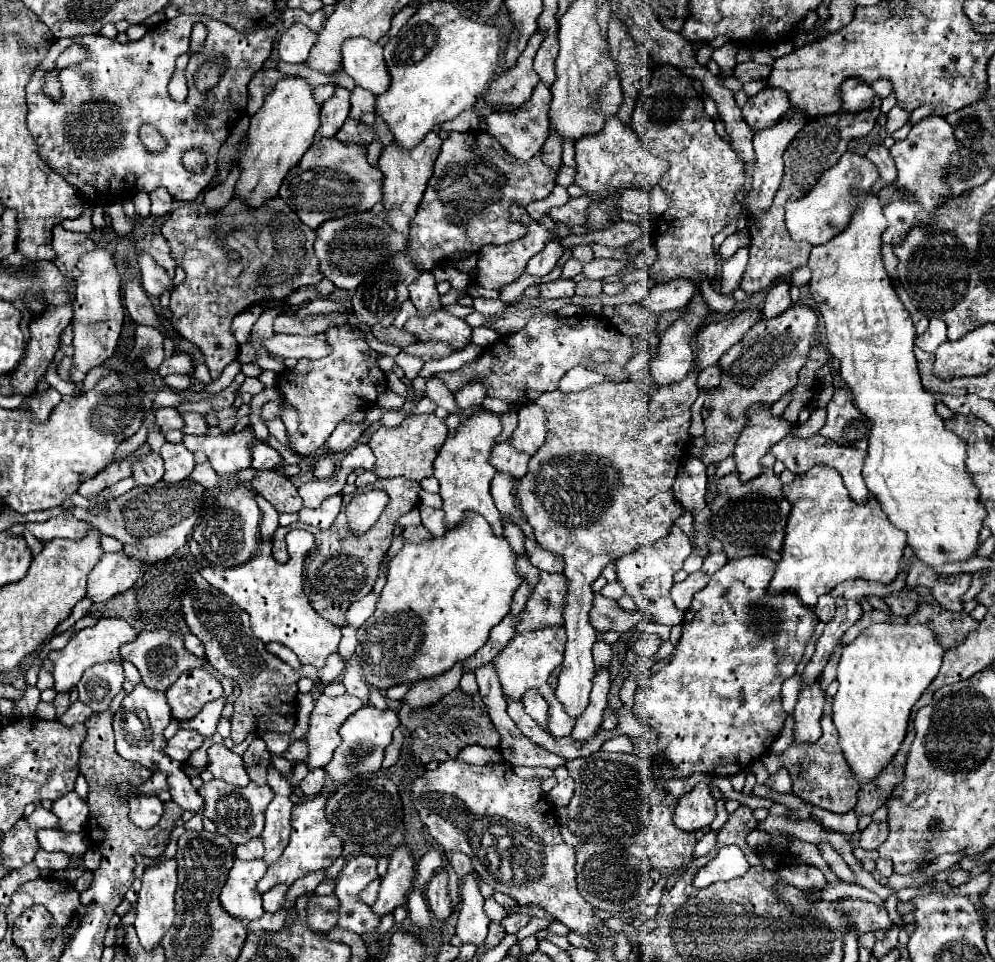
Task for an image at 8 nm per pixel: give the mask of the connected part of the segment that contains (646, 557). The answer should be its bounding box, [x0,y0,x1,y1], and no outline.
[615,525,691,625]

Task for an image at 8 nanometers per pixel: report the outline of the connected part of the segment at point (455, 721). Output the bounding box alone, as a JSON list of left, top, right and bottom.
[399,689,499,765]

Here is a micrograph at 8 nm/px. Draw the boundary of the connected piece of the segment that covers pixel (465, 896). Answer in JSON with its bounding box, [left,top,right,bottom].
[457,871,489,945]

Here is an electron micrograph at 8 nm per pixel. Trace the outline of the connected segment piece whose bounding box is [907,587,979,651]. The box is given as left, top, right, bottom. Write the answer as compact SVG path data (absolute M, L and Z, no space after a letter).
M917 587L917 591L919 591L919 595L925 595L925 601L919 605L919 611L917 611L915 615L907 617L907 623L911 623L911 625L917 625L917 623L927 625L927 627L935 633L935 639L939 639L939 645L941 645L945 651L947 651L947 649L951 649L951 647L961 645L961 643L965 641L967 633L969 633L969 631L973 631L973 629L977 629L979 621L975 621L969 613L965 613L965 611L961 611L961 613L953 613L953 611L941 609L941 605L931 597L931 593L929 593L927 589Z

